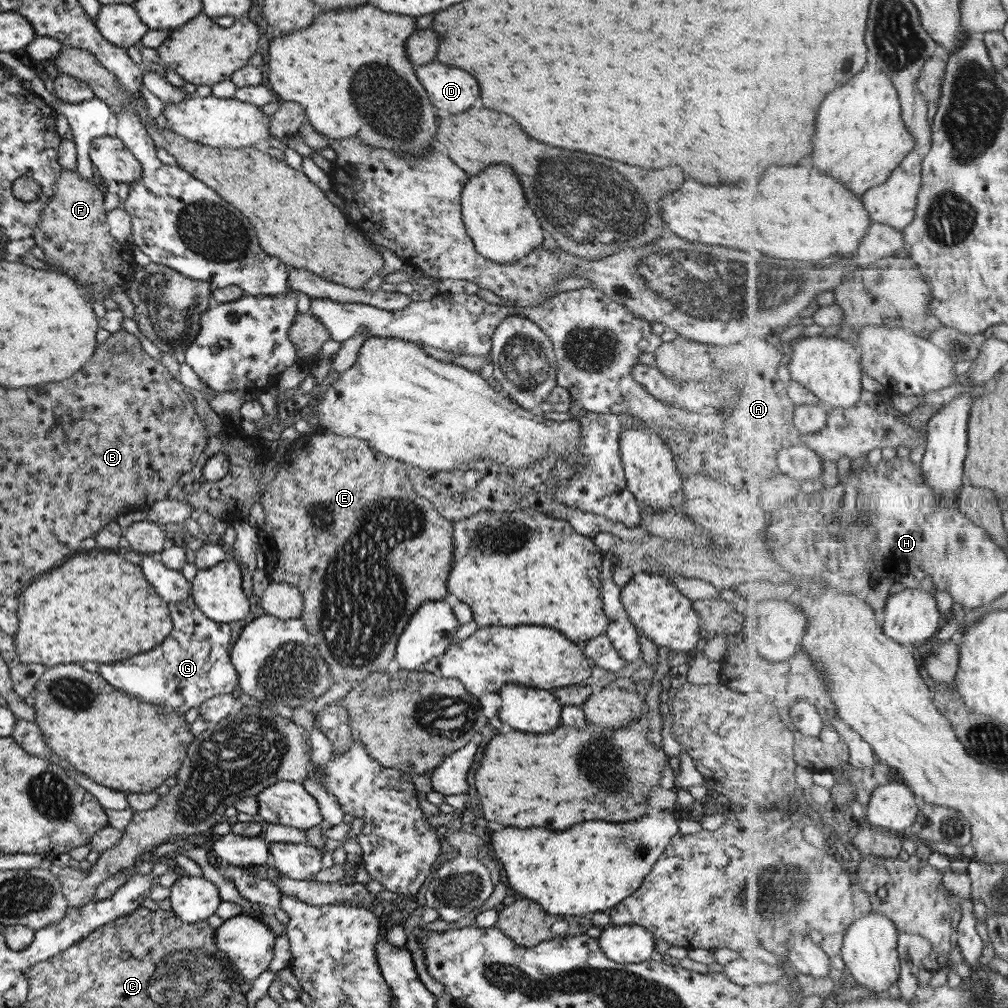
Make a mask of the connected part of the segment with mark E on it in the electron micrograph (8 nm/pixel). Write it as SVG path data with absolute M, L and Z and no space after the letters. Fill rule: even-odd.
M319 432L318 435L297 435L297 438L292 439L291 444L285 448L277 474L262 491L260 504L265 514L265 527L259 531L258 546L264 554L264 571L269 581L293 585L301 593L303 606L300 619L328 666L333 682L343 678L360 681L369 673L383 671L393 659L398 636L416 608L422 602L443 600L447 595L447 576L452 563L452 523L443 519L426 498L417 495L407 480L405 468L407 466L403 462L381 454L371 448L367 441L359 438L351 436L343 438L329 432Z

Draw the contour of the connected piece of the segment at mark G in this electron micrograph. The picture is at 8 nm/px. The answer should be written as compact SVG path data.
M191 595L167 605L172 620L170 633L151 650L125 660L99 664L97 672L113 688L133 696L133 700L171 708L183 716L189 708L217 695L234 694L237 675L230 663L231 628L227 623L209 620L195 606Z

